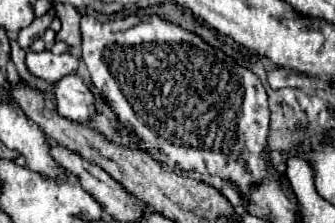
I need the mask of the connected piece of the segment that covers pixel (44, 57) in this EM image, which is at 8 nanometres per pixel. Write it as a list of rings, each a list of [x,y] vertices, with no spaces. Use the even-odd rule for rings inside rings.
[[[49,50],[43,52],[27,52],[27,68],[33,76],[43,78],[47,82],[57,82],[61,76],[75,72],[79,66],[79,58],[73,54],[53,54]]]

